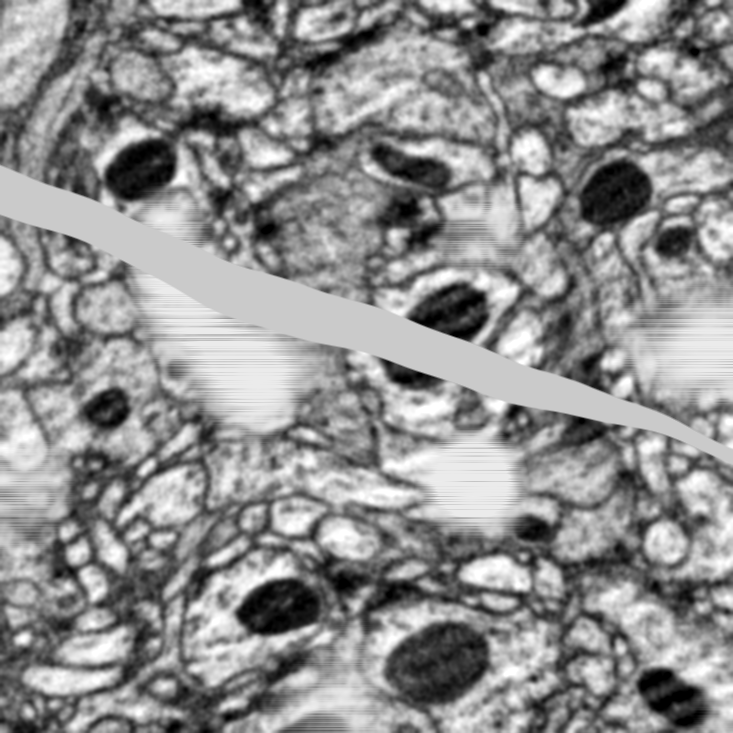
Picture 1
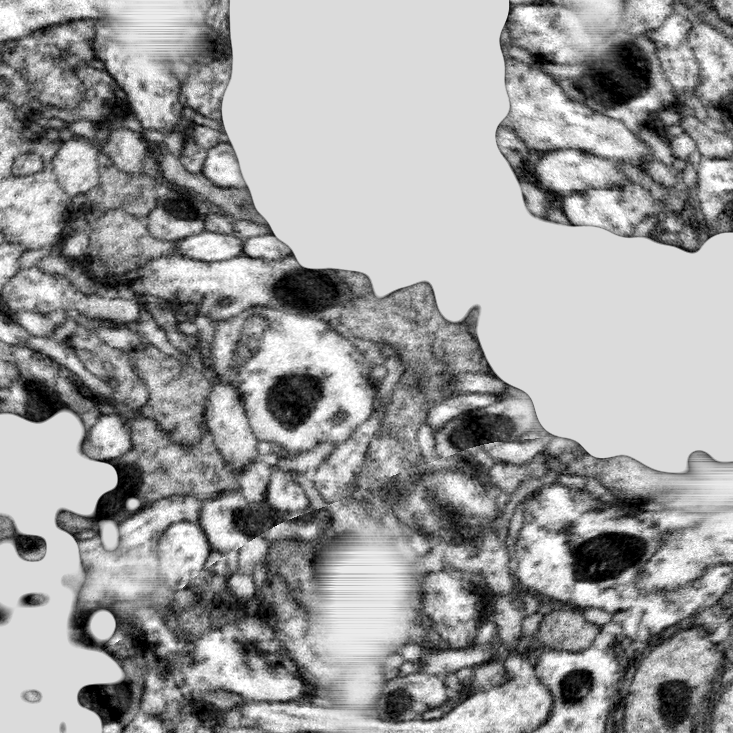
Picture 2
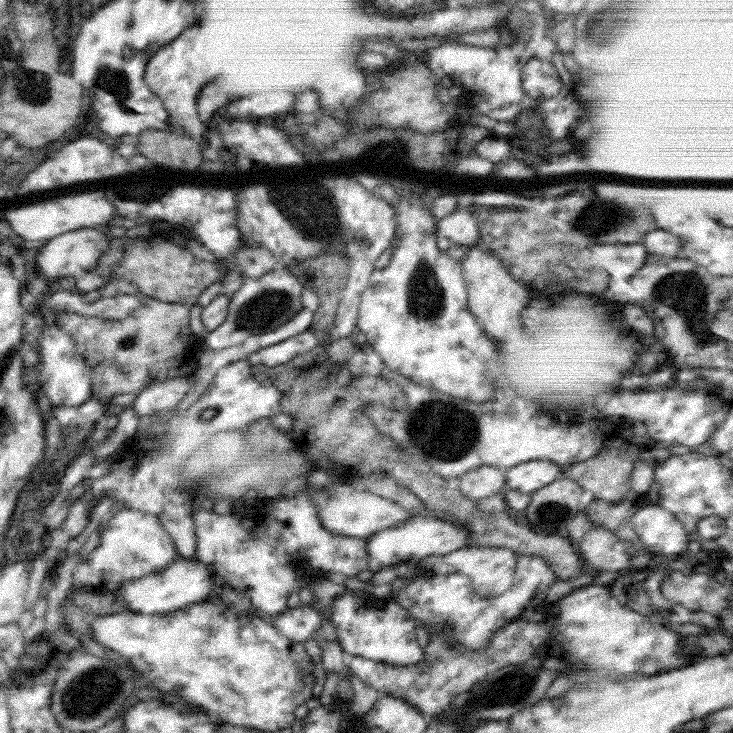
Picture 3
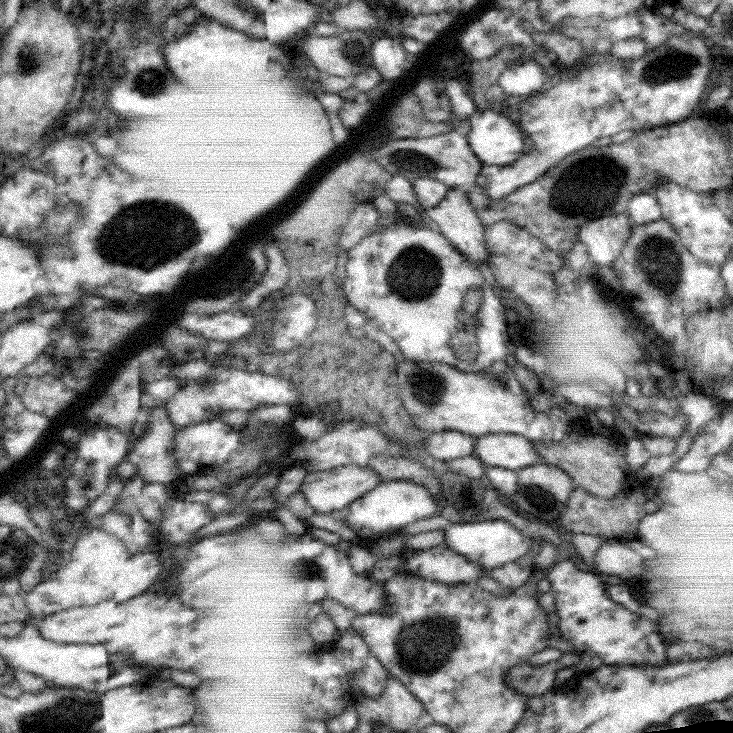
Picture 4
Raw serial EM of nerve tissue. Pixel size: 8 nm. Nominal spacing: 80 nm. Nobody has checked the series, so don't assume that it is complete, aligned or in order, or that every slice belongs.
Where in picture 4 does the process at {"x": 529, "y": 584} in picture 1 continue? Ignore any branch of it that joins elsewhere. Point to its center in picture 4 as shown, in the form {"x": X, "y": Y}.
{"x": 492, "y": 545}

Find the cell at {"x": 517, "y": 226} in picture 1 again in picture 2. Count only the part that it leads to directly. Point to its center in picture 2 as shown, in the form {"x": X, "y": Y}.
{"x": 223, "y": 411}

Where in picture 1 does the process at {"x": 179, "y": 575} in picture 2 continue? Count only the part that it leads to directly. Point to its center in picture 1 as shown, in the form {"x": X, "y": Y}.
{"x": 531, "y": 151}

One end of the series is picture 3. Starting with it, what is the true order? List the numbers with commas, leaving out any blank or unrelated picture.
3, 2, 4, 1

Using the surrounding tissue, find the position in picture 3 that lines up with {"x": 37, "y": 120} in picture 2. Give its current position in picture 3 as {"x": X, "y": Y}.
{"x": 715, "y": 566}

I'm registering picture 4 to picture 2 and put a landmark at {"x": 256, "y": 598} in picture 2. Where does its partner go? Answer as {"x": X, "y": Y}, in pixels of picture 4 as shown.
{"x": 452, "y": 92}

